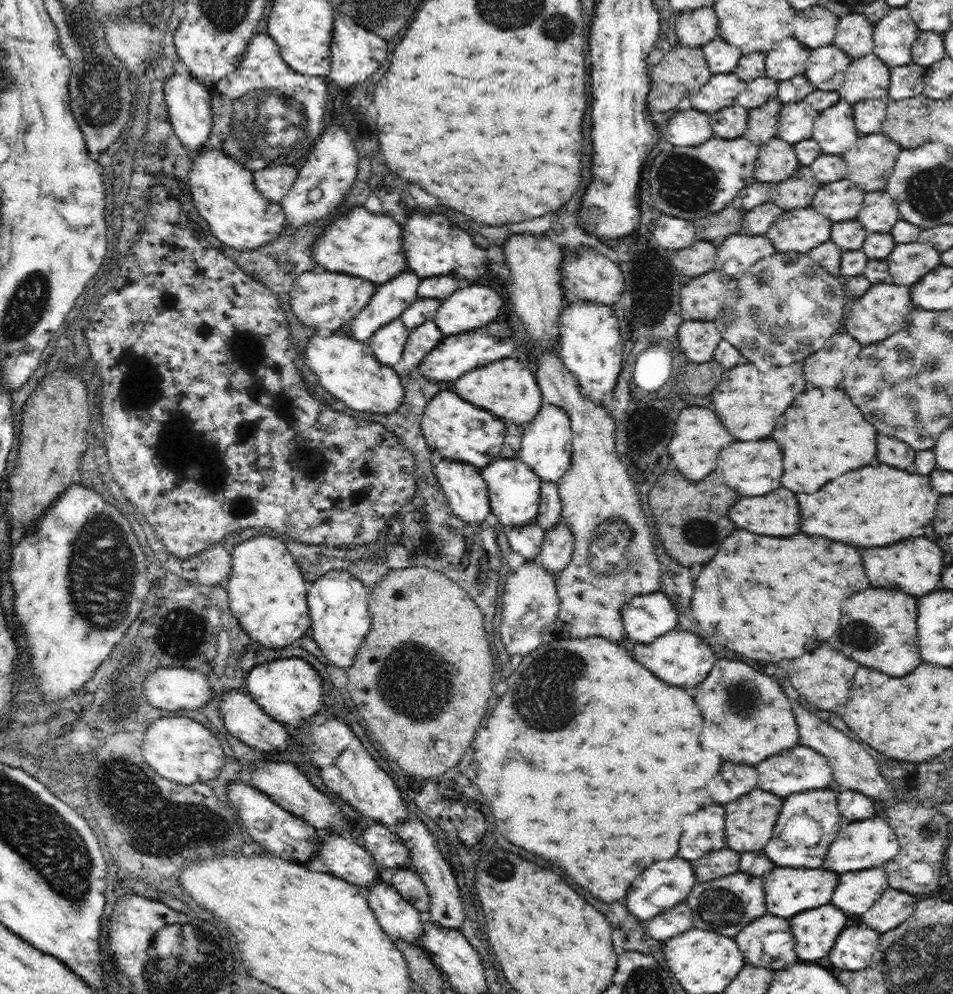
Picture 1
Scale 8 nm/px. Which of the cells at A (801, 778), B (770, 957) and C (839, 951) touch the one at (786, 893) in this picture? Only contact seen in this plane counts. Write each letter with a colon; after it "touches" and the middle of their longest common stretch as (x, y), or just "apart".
A: apart
B: touches (777, 915)
C: apart

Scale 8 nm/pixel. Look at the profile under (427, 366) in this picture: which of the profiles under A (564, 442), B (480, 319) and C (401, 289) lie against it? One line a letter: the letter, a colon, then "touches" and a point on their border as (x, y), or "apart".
A: apart
B: touches (470, 330)
C: apart

